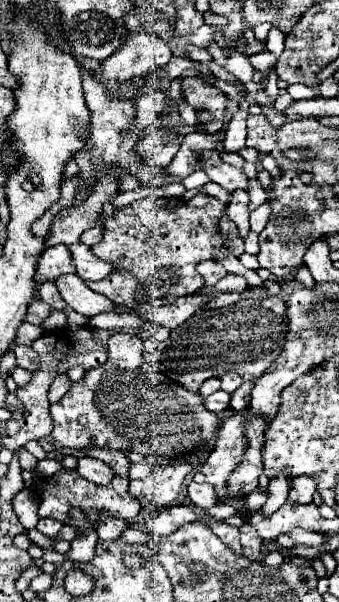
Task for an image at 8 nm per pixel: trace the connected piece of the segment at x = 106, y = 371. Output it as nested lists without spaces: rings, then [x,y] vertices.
[[[113,334],[109,338],[109,360],[105,364],[86,371],[85,376],[71,386],[61,402],[51,404],[49,412],[53,418],[53,432],[39,440],[45,452],[55,448],[75,448],[83,446],[111,446],[111,450],[133,450],[145,456],[145,436],[147,436],[147,454],[167,454],[175,458],[179,448],[199,448],[207,442],[219,426],[219,418],[205,410],[205,406],[195,412],[185,412],[185,402],[203,402],[199,394],[185,390],[181,384],[173,382],[161,372],[153,372],[151,366],[143,360],[143,342],[133,334]]]

